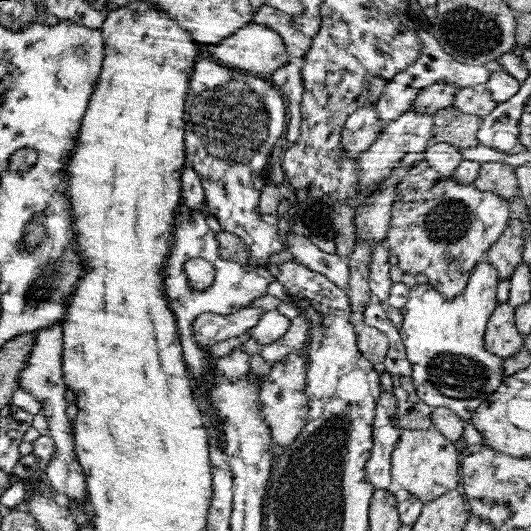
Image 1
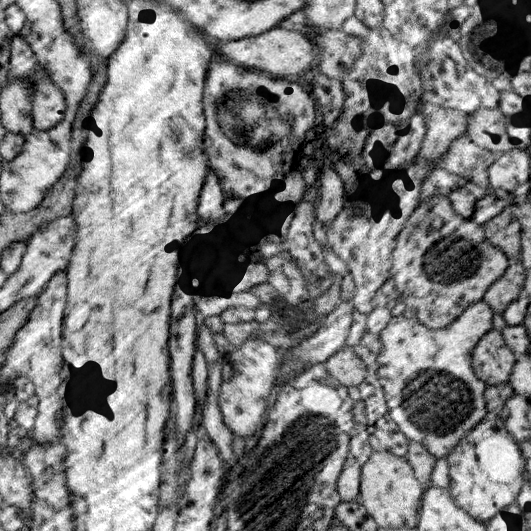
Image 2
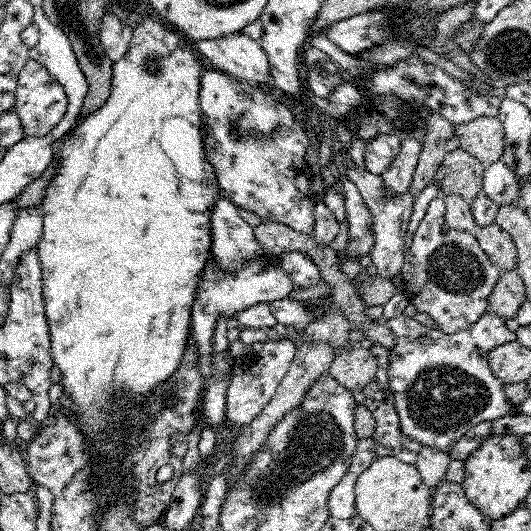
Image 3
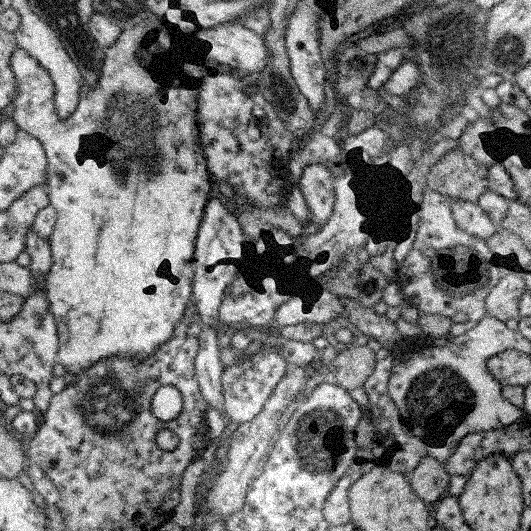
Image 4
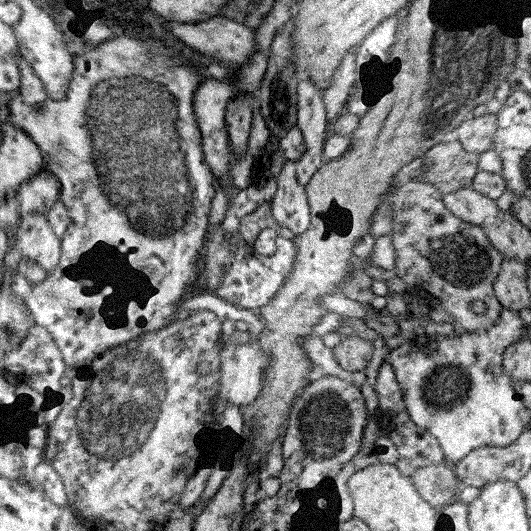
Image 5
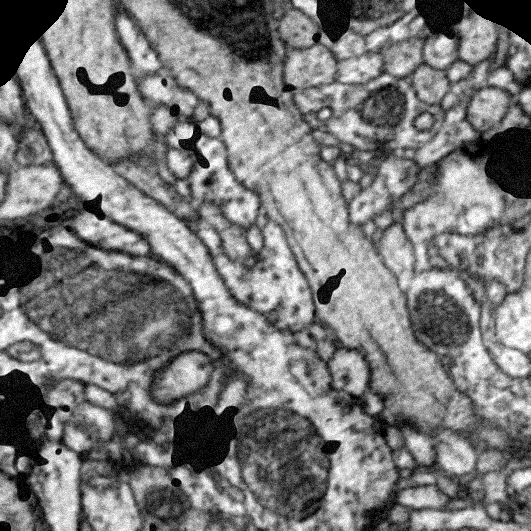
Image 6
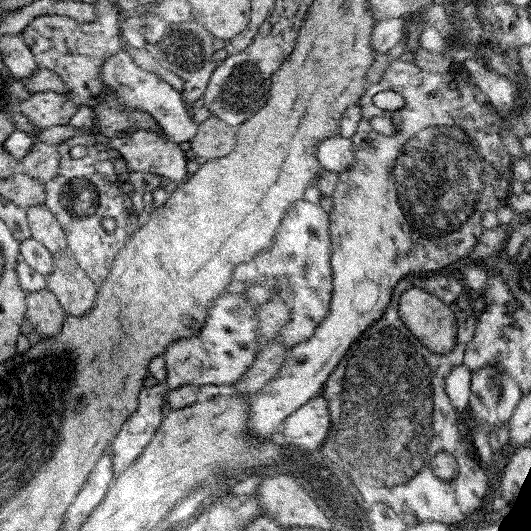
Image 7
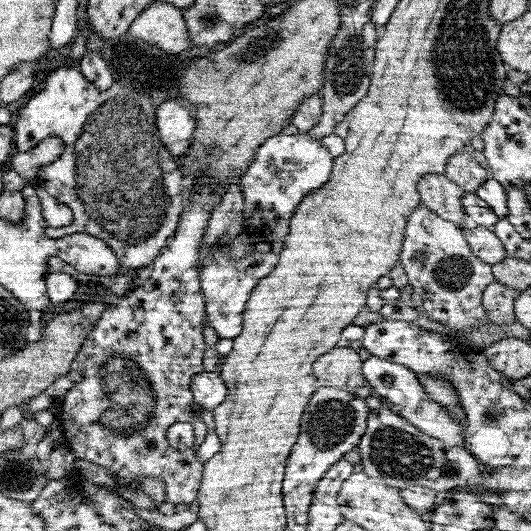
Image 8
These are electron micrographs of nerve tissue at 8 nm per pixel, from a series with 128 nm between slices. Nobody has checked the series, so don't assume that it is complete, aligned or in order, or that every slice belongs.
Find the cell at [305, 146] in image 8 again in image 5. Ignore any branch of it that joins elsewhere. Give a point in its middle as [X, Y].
[289, 208]

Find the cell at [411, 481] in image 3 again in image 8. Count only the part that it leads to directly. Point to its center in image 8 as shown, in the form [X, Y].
[373, 504]

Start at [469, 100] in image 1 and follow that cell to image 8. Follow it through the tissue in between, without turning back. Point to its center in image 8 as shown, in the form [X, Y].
[464, 171]

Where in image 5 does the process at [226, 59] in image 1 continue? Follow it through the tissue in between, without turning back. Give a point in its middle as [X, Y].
[224, 40]

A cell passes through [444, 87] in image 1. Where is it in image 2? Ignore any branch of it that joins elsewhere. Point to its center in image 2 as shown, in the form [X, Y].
[443, 126]

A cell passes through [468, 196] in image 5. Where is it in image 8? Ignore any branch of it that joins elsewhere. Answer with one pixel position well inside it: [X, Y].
[488, 247]

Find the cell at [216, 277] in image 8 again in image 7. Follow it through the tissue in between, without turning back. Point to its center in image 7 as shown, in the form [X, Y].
[301, 273]

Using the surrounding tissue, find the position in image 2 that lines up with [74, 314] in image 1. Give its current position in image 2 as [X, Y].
[82, 278]

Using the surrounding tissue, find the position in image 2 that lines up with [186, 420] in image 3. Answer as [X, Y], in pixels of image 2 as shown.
[180, 431]

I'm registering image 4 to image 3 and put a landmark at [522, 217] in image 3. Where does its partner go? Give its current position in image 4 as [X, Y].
[530, 216]

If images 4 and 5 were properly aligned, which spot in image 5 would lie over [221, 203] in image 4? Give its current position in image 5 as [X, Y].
[224, 205]

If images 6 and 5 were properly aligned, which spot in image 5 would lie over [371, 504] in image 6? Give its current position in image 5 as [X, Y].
[136, 507]

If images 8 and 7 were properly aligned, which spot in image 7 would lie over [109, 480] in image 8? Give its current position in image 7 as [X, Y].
[473, 105]

